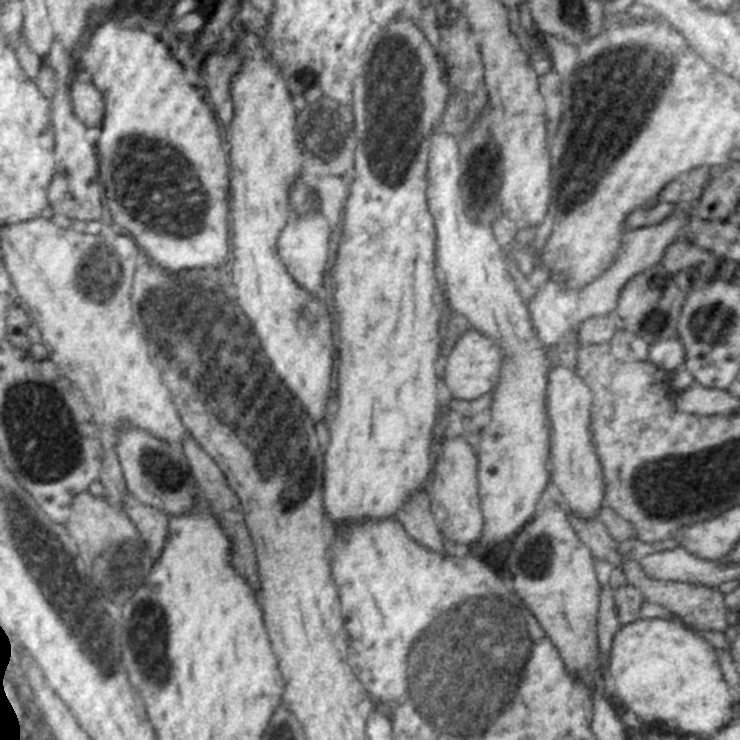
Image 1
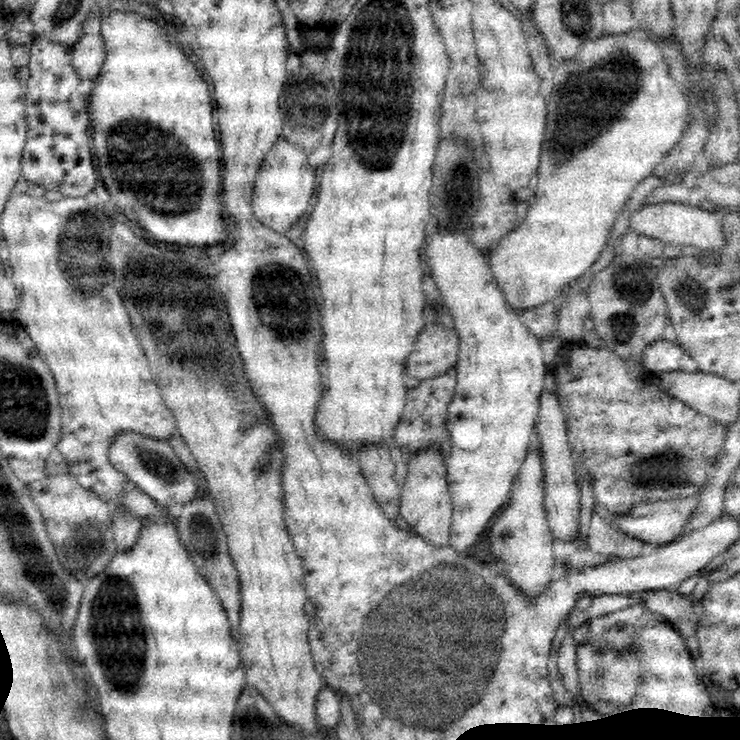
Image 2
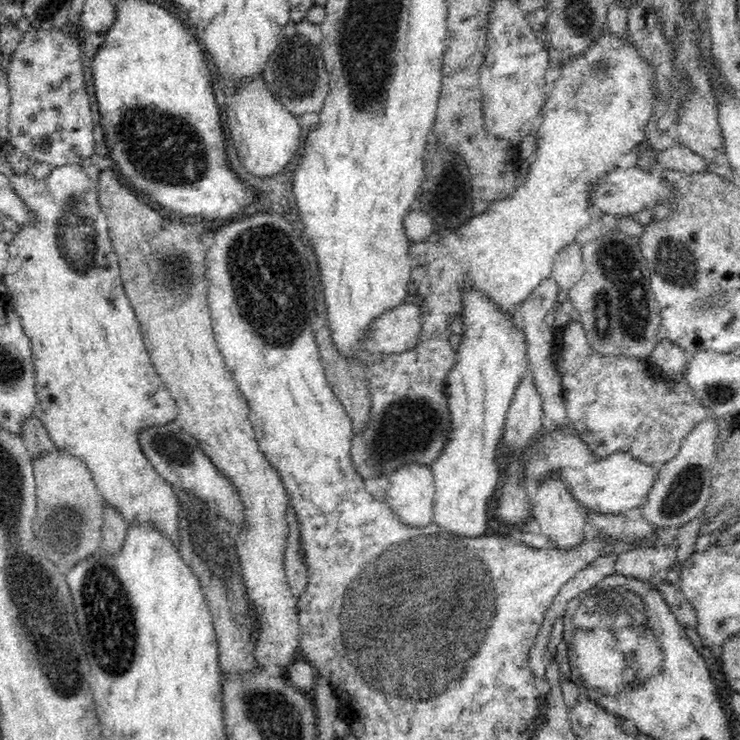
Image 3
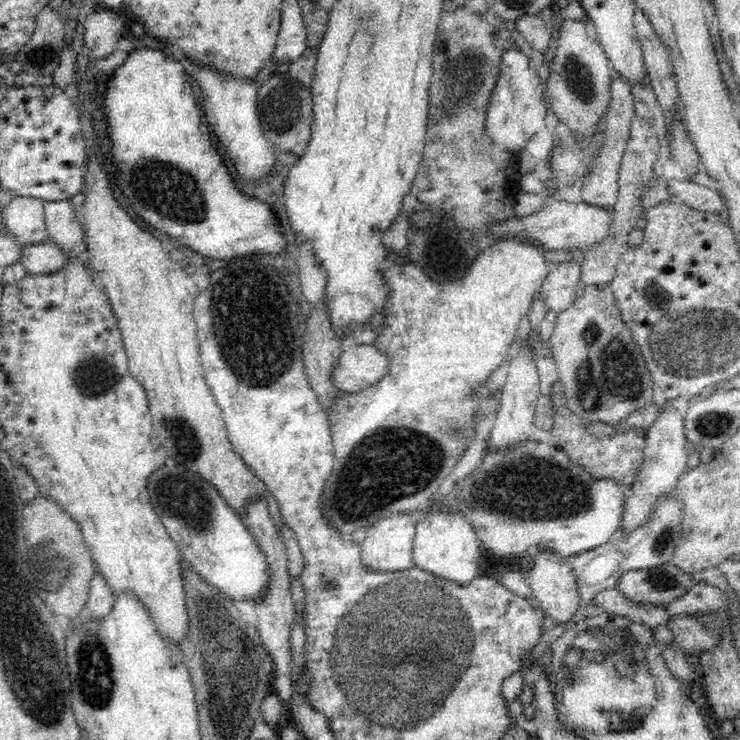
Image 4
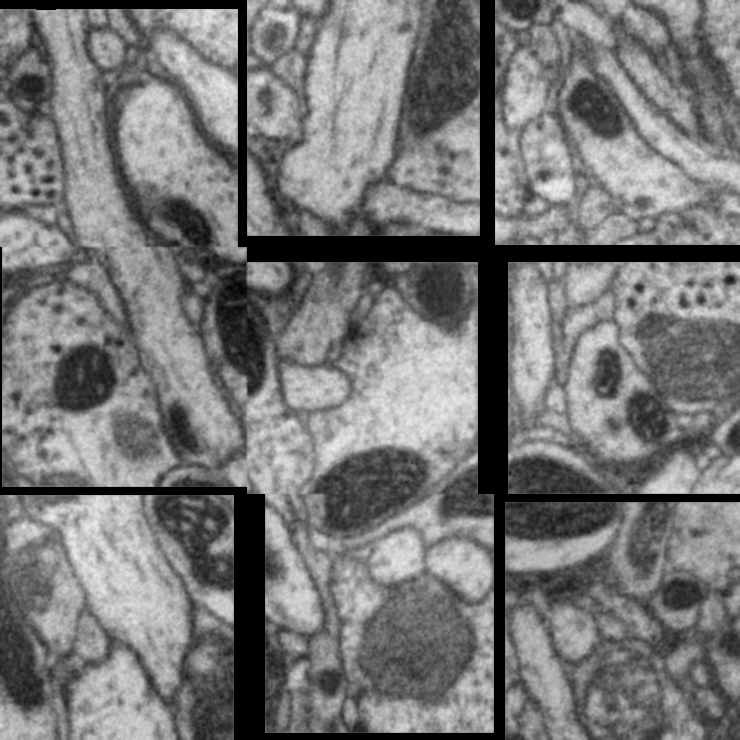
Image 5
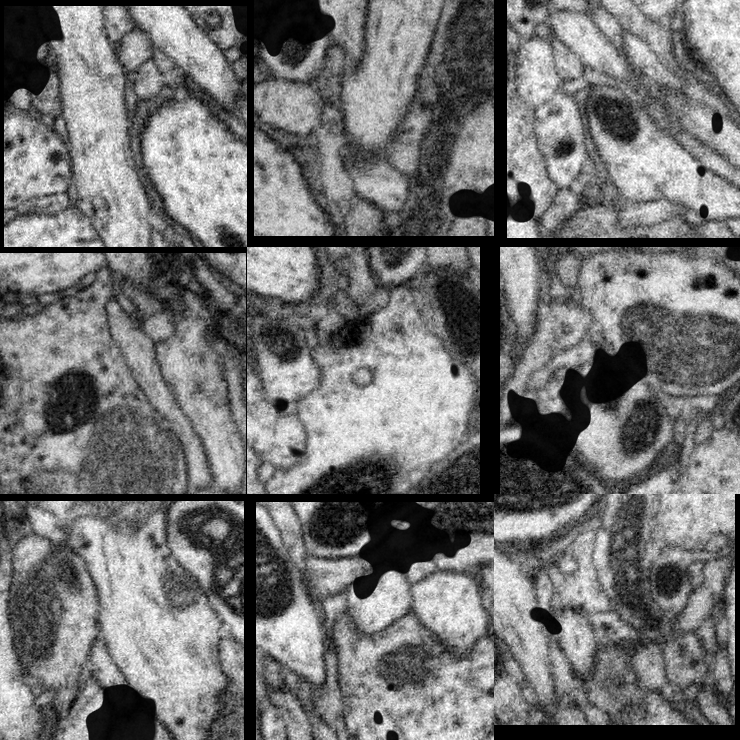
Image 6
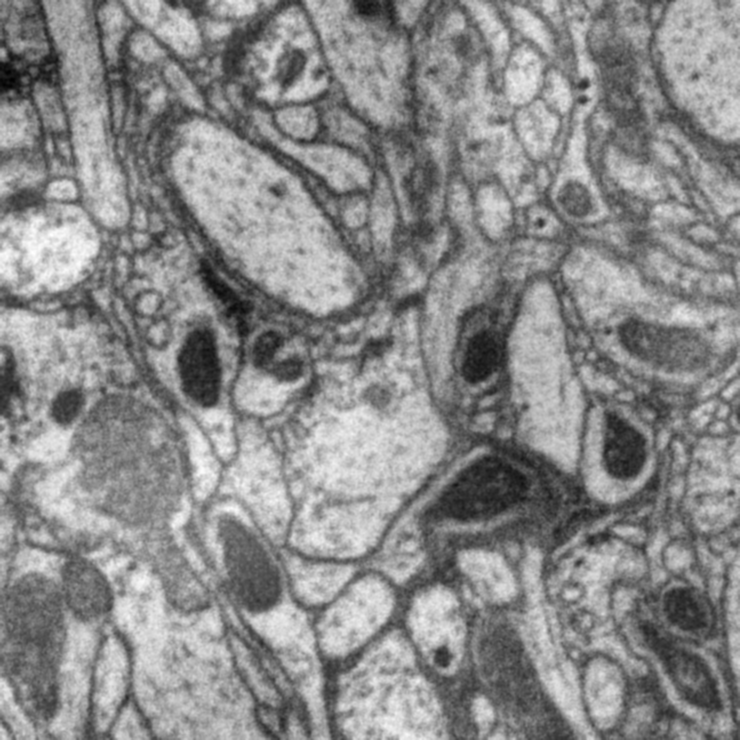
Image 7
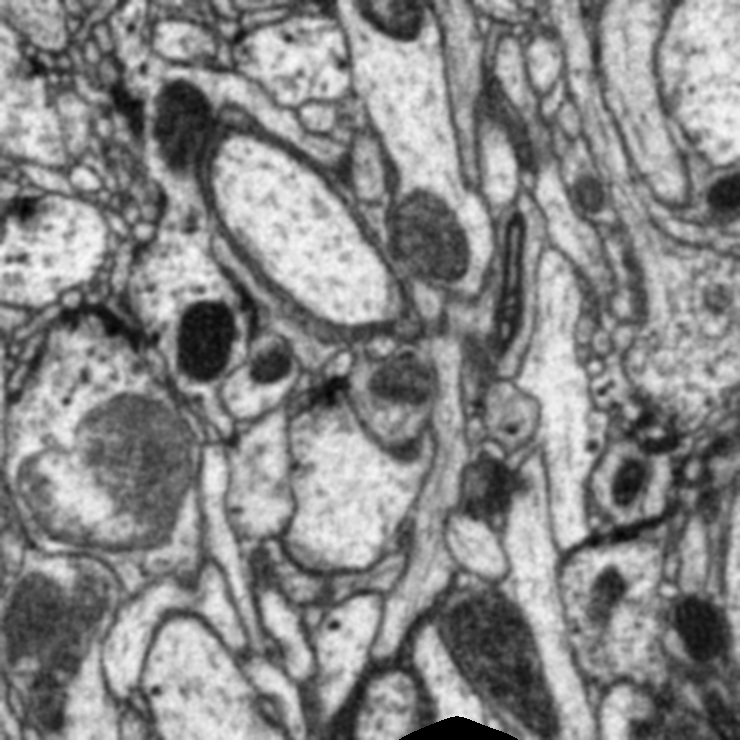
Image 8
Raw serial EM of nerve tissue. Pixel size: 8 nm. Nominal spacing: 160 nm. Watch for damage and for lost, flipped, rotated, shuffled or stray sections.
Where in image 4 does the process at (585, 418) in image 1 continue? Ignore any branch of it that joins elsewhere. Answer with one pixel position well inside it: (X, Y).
(553, 583)

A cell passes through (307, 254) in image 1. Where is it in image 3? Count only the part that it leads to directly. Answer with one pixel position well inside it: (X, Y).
(266, 135)

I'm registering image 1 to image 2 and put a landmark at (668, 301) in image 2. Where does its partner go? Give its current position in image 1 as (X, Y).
(690, 312)

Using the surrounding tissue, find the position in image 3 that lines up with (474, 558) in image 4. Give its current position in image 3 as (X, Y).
(489, 523)

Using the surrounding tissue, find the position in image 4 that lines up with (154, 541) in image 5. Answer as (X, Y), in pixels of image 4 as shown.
(167, 540)

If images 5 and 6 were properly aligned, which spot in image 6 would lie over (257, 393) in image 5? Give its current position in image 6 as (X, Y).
(259, 378)

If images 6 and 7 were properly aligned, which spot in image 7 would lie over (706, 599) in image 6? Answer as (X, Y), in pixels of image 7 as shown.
(712, 615)

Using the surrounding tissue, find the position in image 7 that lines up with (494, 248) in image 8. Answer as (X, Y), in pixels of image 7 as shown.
(481, 249)

